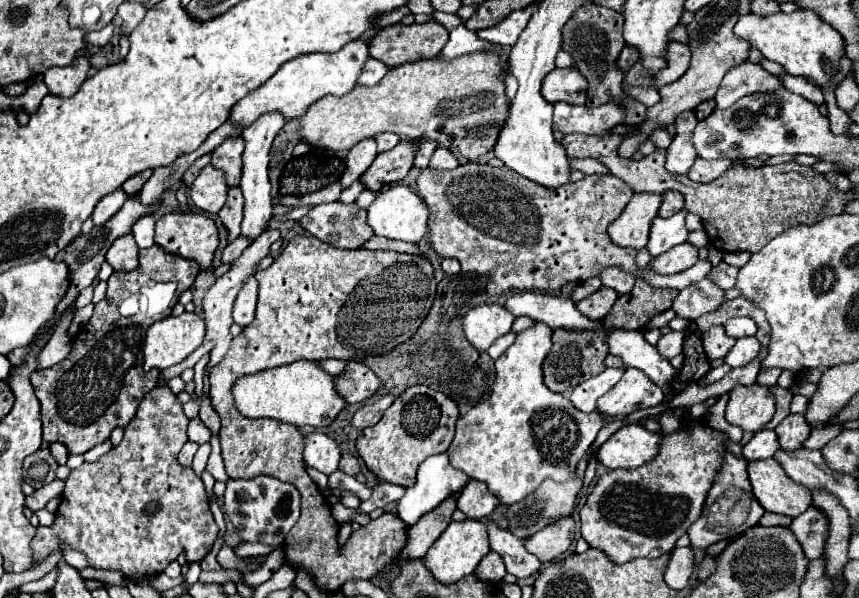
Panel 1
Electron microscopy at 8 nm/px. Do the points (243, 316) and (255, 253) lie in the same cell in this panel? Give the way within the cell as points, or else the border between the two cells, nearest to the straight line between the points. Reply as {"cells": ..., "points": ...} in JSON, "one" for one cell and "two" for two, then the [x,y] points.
{"cells":"two","points":[[235,322],[233,320],[233,306],[236,297],[238,296],[240,289],[242,289],[242,287],[246,284],[246,281],[251,276],[255,276]]}

